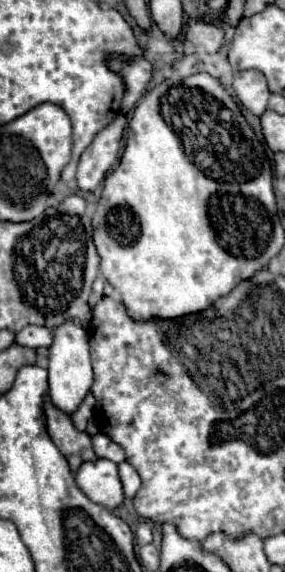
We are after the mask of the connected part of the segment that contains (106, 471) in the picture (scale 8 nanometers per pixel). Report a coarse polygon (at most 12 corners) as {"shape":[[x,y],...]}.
{"shape":[[83,463],[79,489],[101,507],[125,501],[117,465]]}

